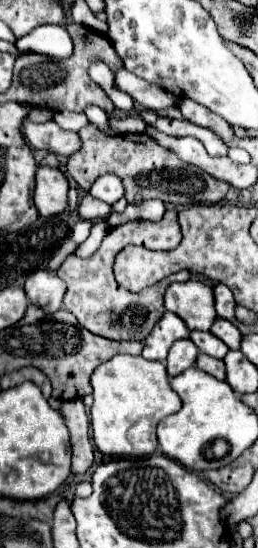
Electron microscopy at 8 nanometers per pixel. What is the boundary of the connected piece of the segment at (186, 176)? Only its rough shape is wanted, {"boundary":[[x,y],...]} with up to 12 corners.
{"boundary":[[79,130],[67,172],[83,190],[123,180],[129,204],[221,202],[227,182],[147,134]]}

